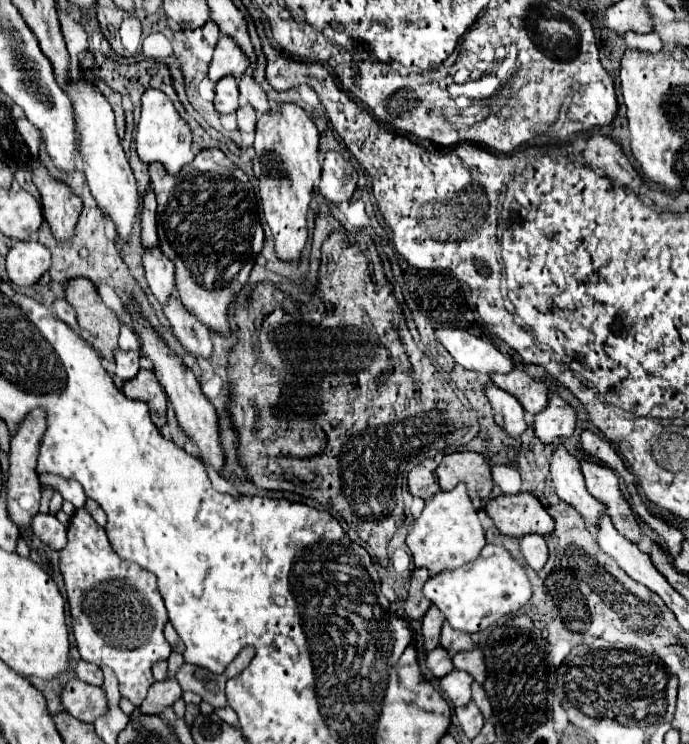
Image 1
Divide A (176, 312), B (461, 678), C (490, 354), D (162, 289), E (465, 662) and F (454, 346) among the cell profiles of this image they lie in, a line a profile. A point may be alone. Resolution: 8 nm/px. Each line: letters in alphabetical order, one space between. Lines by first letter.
A
B
C F
D
E

